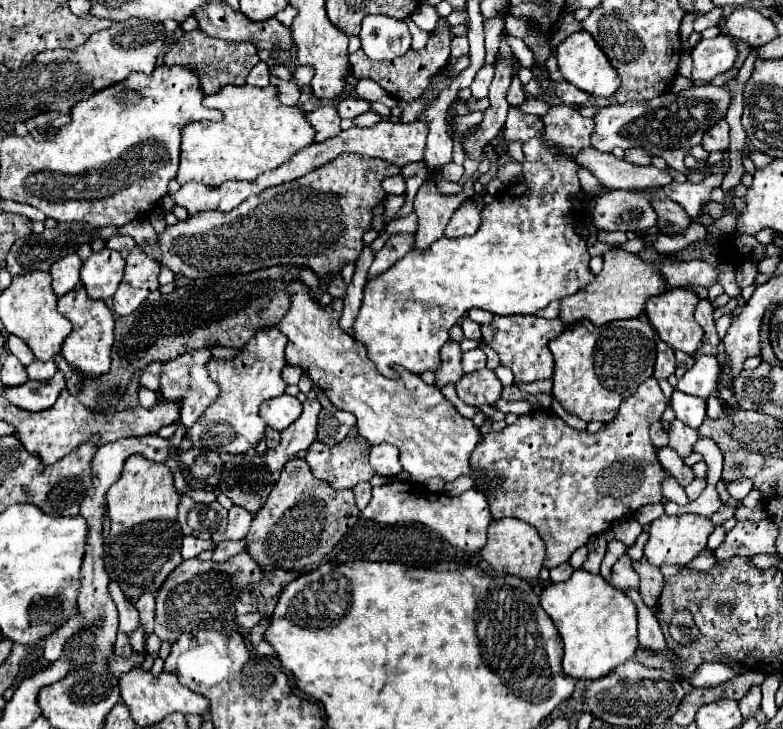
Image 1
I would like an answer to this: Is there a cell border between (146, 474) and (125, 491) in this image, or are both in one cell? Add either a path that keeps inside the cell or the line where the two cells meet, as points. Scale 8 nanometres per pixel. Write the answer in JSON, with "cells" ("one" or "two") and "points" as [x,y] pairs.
{"cells":"one","points":[[138,485]]}

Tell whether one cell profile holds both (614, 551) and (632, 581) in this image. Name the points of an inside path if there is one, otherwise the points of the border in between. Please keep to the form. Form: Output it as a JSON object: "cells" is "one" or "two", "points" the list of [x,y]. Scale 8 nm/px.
{"cells":"two","points":[[610,582],[614,563],[624,553],[627,553]]}

